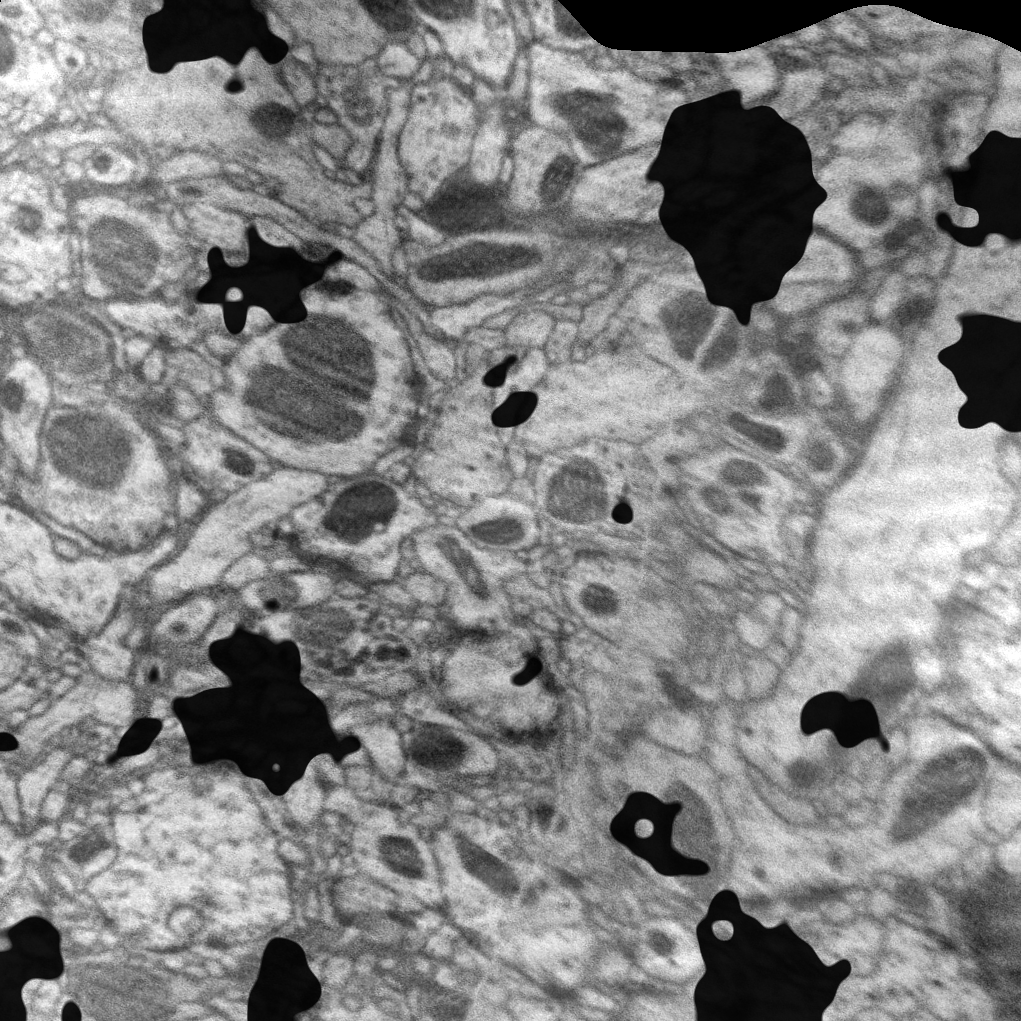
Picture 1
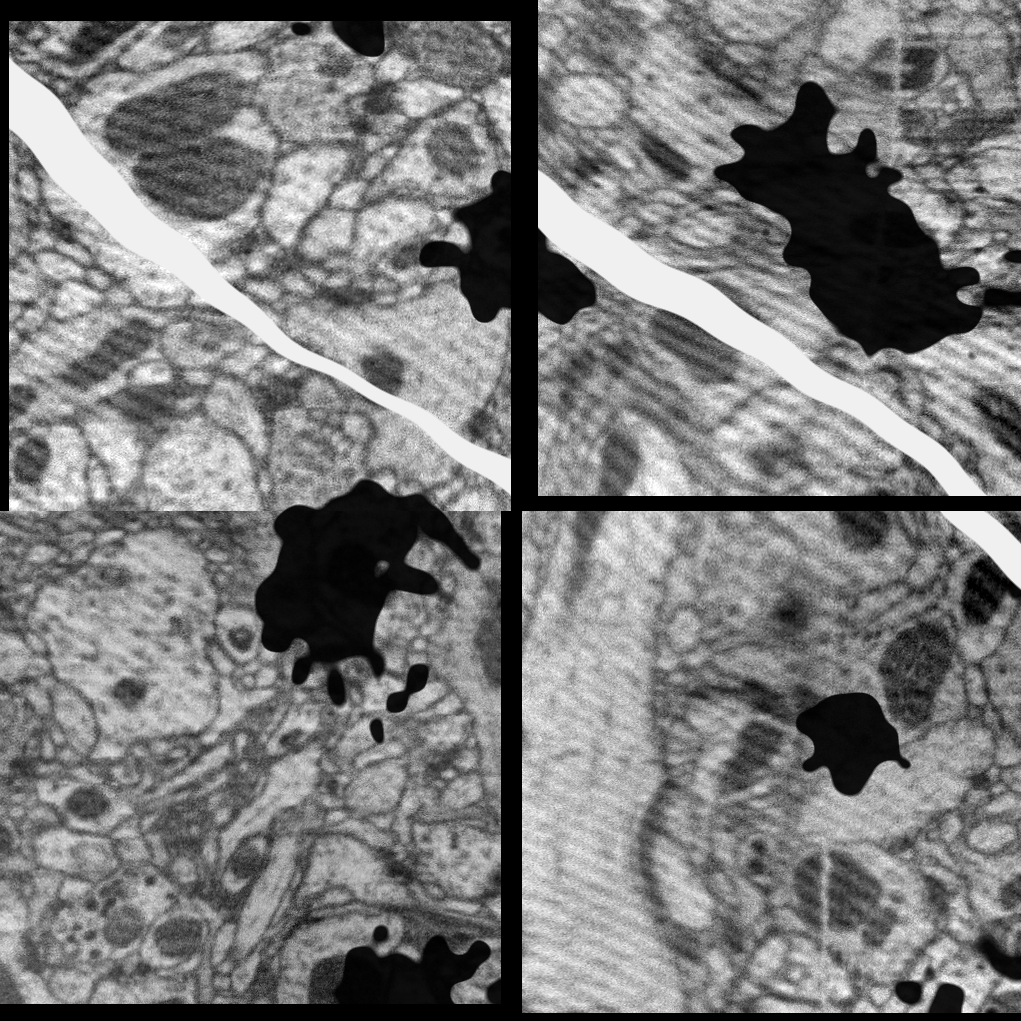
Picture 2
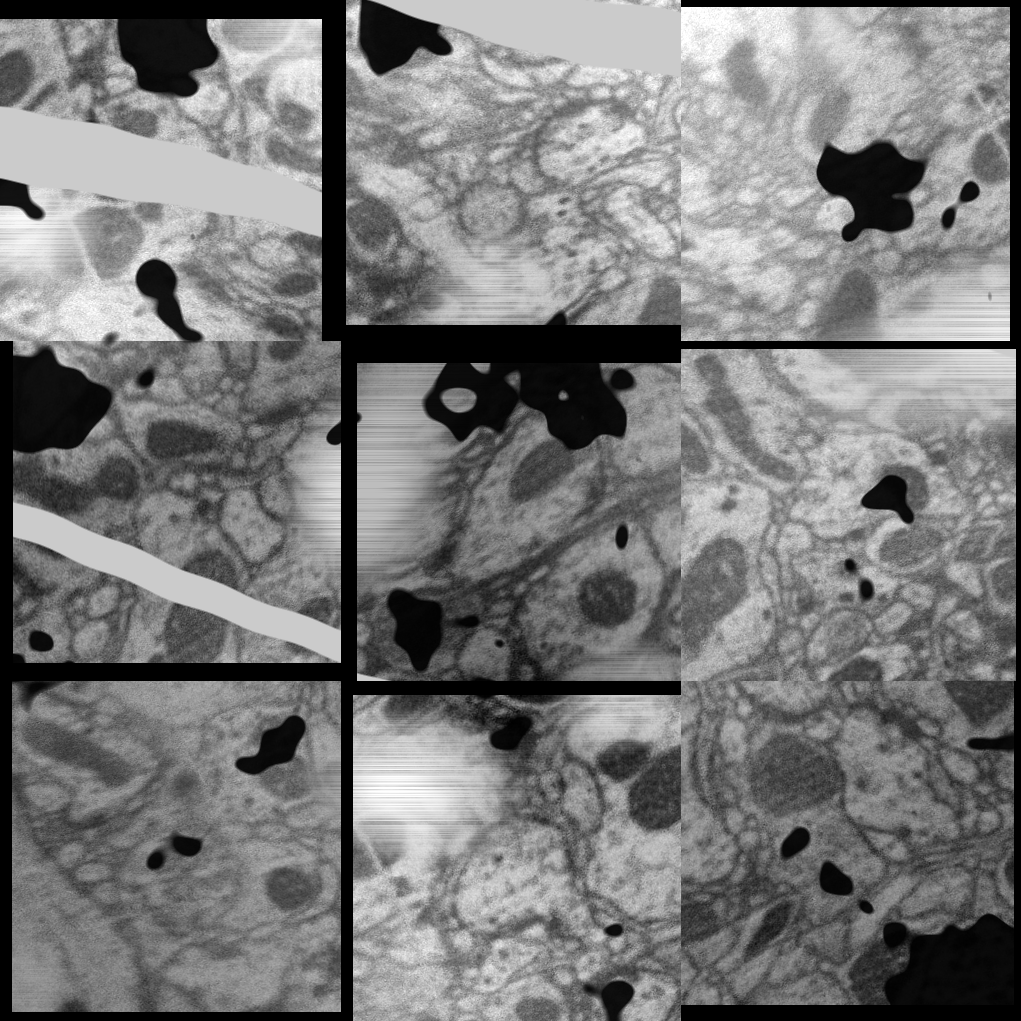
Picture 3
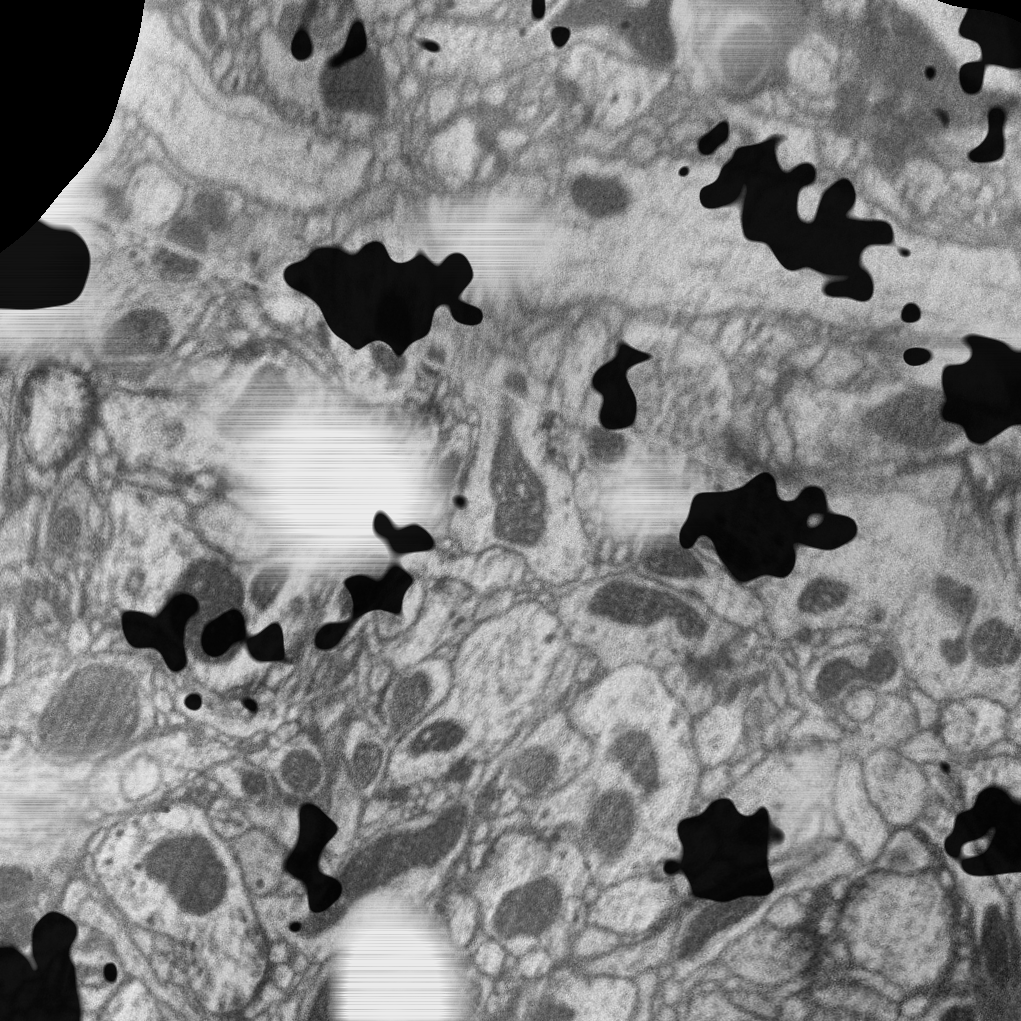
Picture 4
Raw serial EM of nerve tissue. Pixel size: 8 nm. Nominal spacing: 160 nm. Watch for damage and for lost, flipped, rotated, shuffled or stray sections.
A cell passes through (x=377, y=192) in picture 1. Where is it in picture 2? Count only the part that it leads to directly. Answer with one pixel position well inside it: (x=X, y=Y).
(x=229, y=403)

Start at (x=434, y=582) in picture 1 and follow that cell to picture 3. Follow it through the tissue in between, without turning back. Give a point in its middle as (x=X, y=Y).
(x=794, y=537)

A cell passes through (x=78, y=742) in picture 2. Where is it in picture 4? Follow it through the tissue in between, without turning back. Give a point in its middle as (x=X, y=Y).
(x=241, y=539)

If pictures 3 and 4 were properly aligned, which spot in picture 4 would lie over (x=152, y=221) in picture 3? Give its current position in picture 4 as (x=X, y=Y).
(x=938, y=648)

